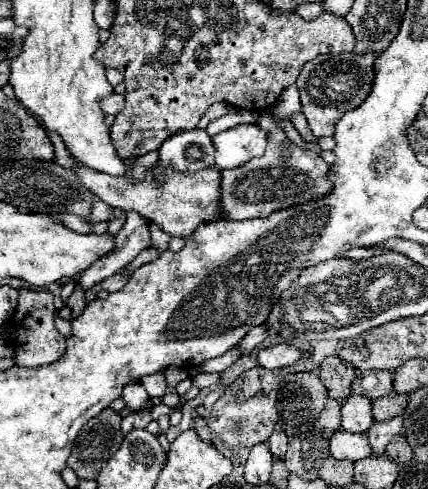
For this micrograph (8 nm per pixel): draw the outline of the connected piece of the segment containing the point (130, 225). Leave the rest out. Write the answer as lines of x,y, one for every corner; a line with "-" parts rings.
129,212
123,228
115,236
115,248
107,256
99,258
95,264
91,264
91,268
87,268
75,282
81,288
89,290
95,284
103,282
107,276
125,268
129,262
133,262
137,258
137,254
141,250
145,250
149,246
151,246
151,238
149,238
147,220
135,212

